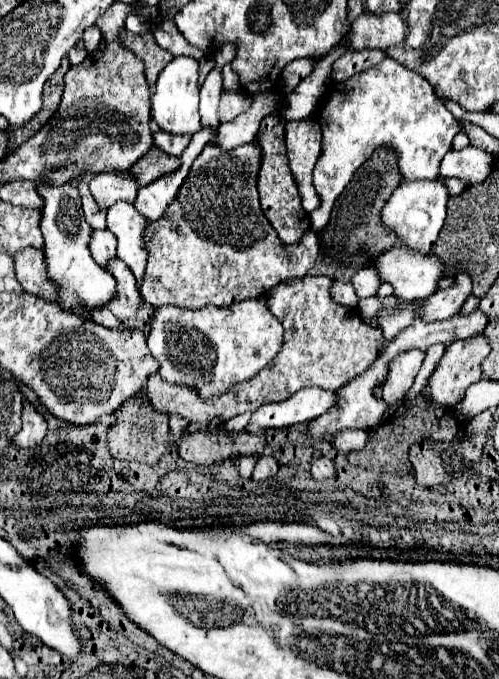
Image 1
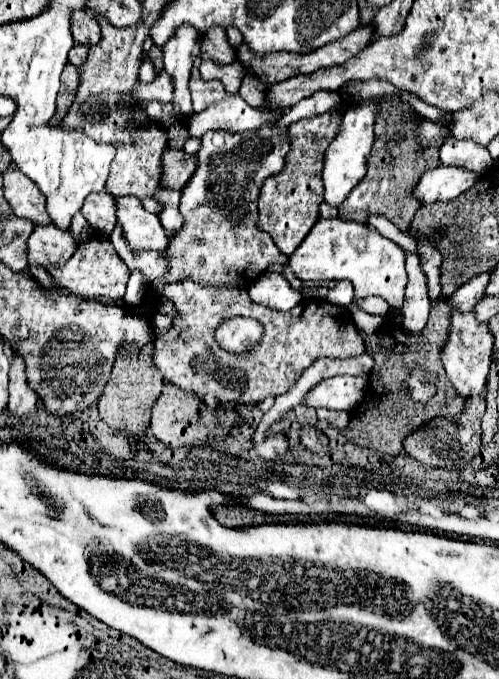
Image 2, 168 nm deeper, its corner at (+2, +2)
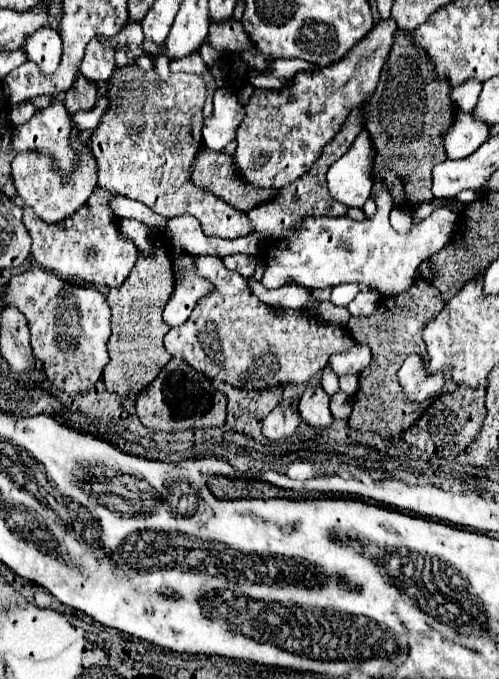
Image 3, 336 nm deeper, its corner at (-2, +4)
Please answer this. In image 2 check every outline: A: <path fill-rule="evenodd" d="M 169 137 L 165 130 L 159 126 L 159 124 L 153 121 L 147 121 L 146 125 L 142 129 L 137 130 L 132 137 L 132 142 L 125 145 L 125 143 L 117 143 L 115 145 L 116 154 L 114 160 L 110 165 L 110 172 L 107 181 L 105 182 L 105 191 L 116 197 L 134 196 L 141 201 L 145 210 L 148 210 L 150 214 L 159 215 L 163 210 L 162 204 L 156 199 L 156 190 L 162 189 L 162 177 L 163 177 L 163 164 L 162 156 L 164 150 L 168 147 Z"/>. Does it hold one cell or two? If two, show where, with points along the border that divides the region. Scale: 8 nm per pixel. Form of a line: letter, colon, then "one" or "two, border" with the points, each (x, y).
A: one

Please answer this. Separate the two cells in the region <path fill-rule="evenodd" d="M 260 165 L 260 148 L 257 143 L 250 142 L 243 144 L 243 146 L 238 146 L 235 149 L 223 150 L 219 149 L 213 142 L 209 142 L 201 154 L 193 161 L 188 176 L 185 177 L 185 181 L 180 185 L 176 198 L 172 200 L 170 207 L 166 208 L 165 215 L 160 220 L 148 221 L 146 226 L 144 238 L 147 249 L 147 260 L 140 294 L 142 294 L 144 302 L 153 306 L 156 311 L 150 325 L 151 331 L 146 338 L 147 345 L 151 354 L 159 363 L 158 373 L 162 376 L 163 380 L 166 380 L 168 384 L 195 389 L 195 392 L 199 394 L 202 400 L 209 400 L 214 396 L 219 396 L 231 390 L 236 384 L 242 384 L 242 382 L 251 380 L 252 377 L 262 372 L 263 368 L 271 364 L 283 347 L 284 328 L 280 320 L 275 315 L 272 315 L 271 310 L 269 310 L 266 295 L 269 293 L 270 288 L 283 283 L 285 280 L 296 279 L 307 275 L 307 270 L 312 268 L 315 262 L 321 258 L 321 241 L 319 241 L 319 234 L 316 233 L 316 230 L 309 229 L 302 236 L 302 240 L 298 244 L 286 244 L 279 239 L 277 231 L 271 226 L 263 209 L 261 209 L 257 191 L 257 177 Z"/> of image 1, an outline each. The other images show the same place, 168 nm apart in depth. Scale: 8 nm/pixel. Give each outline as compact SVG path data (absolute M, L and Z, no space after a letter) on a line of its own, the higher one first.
M209 142L209 144L205 146L201 154L193 161L188 176L185 177L185 181L180 185L176 198L172 200L170 207L166 208L165 215L163 215L160 220L148 221L146 226L144 238L147 249L147 260L140 287L140 294L142 294L144 302L153 306L155 310L164 305L175 305L178 308L187 310L200 310L200 308L205 307L228 308L229 306L234 306L236 303L243 302L243 300L266 296L270 288L283 283L285 280L296 279L307 275L307 270L312 268L315 262L321 258L321 241L319 241L319 234L316 233L316 230L309 229L308 232L302 236L302 240L299 241L298 244L286 244L279 239L277 231L271 226L263 209L261 209L257 191L257 177L260 165L260 148L257 143L250 142L231 150L219 149L213 142Z
M267 296L250 298L228 308L205 307L187 310L175 305L156 309L147 339L149 351L159 363L158 373L168 384L195 389L202 400L209 400L231 390L262 372L279 354L284 344L284 328L267 306Z

